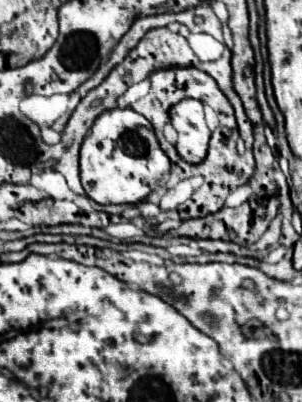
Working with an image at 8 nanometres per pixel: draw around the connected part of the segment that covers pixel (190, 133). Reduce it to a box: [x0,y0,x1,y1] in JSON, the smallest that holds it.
[171,98,211,164]

